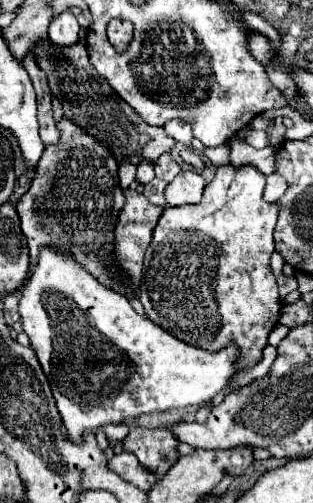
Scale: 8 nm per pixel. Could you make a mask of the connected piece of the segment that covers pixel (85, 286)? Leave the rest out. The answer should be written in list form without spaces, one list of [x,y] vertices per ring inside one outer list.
[[[54,248],[40,250],[38,266],[20,290],[20,316],[24,332],[30,338],[30,346],[34,348],[50,382],[68,438],[78,446],[84,442],[86,432],[96,432],[108,424],[122,424],[124,420],[170,408],[208,404],[222,394],[230,380],[240,372],[240,350],[234,342],[218,352],[200,350],[180,342],[146,316],[136,314],[128,298],[120,292],[104,288],[70,256],[64,256]]]

